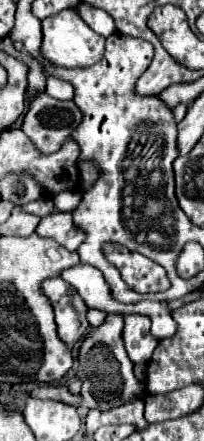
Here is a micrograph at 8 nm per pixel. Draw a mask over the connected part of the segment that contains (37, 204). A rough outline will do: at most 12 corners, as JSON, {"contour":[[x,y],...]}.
{"contour":[[46,196],[24,204],[30,214],[40,218],[54,212],[52,200]]}

